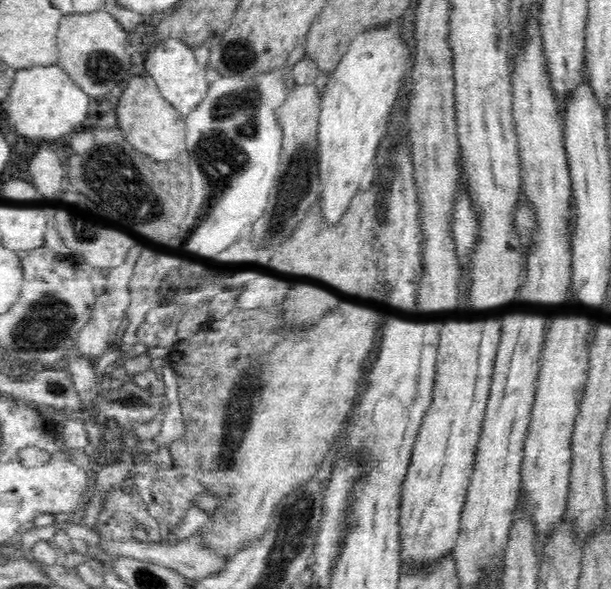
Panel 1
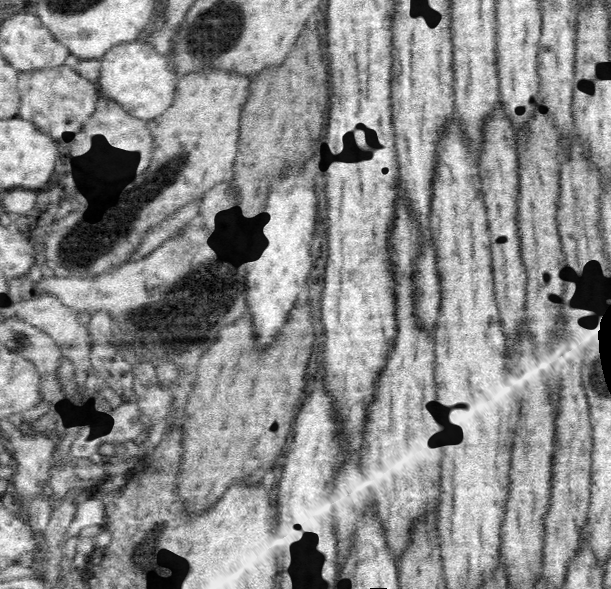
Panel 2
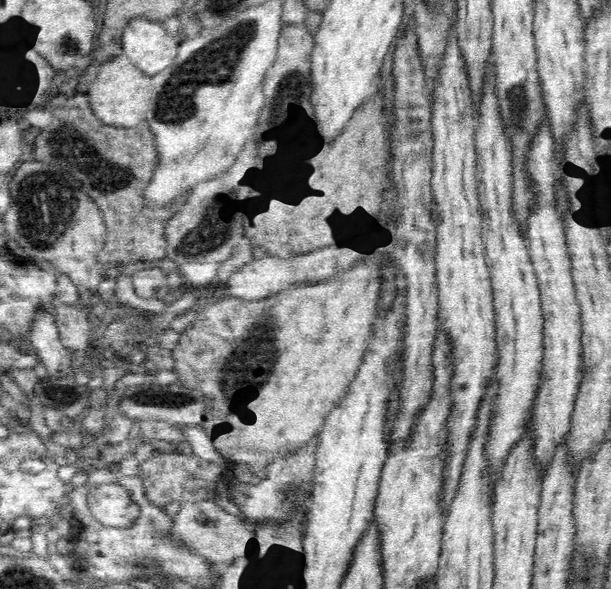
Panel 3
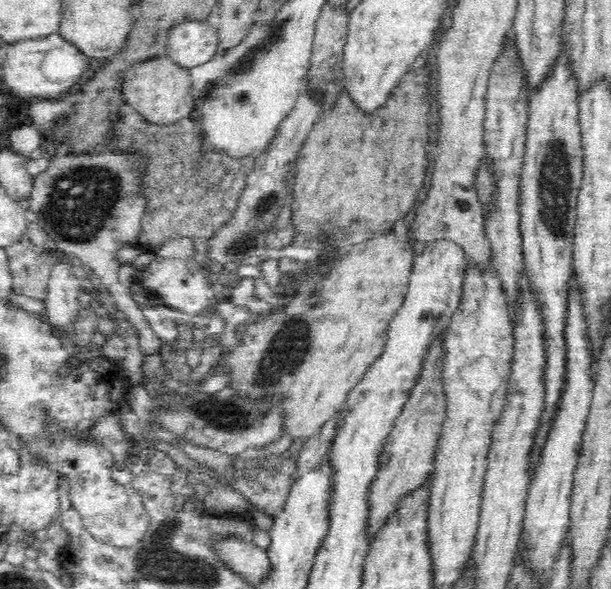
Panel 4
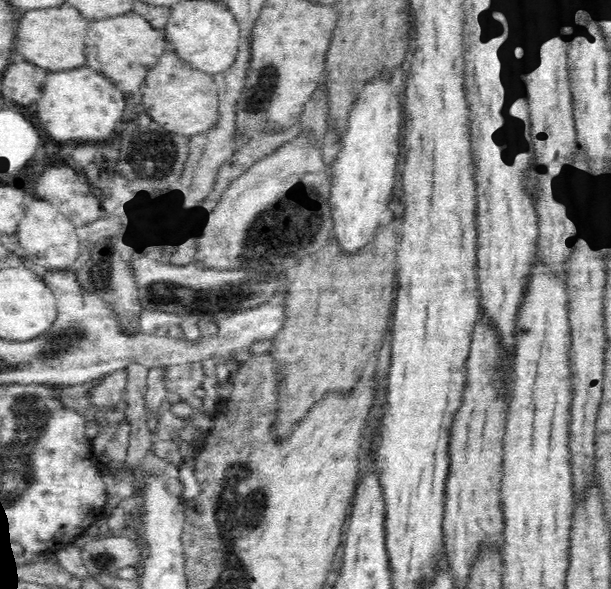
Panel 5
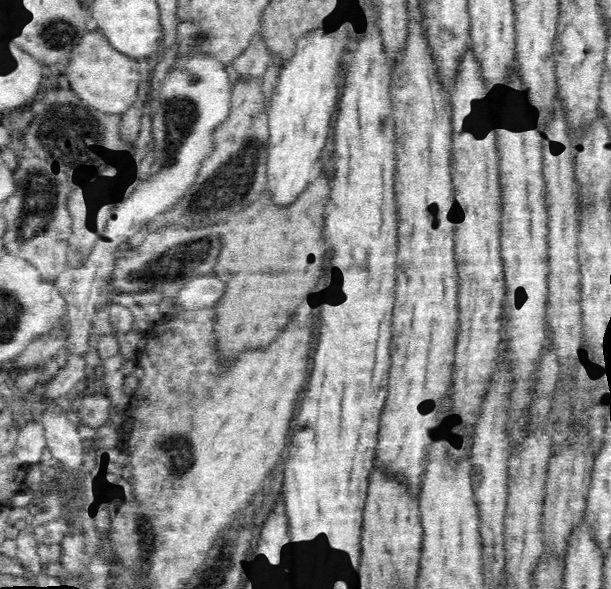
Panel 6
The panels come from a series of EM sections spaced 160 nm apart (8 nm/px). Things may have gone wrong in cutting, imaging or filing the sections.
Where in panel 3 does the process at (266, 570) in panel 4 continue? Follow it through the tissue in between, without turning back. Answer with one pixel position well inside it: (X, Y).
(205, 526)

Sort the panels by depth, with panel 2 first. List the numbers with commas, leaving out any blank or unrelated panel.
2, 5, 6, 1, 3, 4

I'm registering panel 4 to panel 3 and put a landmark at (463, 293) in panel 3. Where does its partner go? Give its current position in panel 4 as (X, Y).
(479, 315)

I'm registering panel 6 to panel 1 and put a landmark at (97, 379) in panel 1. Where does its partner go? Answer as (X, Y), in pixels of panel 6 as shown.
(55, 367)

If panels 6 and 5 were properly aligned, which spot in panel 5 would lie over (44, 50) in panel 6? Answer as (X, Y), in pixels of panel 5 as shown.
(119, 70)

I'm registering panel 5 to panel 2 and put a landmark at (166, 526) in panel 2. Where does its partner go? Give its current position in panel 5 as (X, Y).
(242, 483)

